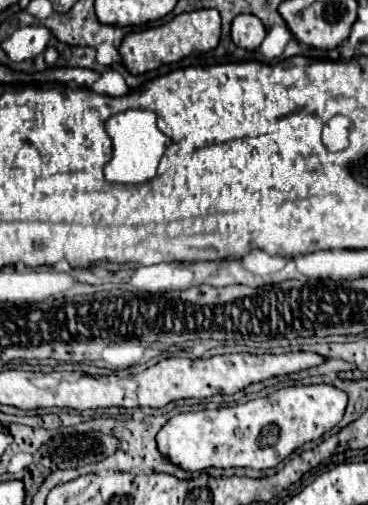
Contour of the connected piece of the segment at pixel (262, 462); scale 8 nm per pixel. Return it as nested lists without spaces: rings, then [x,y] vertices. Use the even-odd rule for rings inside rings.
[[[292,385],[242,405],[174,415],[160,429],[156,441],[158,449],[186,471],[200,471],[206,467],[268,469],[276,467],[304,443],[320,439],[338,425],[346,403],[346,391],[334,385]]]

